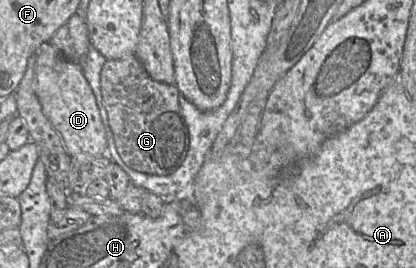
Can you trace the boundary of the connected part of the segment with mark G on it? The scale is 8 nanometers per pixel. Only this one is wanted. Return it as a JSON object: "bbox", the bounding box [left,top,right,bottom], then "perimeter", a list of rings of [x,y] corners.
{"bbox":[100,54,190,175],"perimeter":[[[135,54],[107,60],[100,73],[102,99],[117,151],[130,168],[152,175],[175,172],[190,147],[188,126],[181,112],[180,92],[173,84],[150,77]]]}

